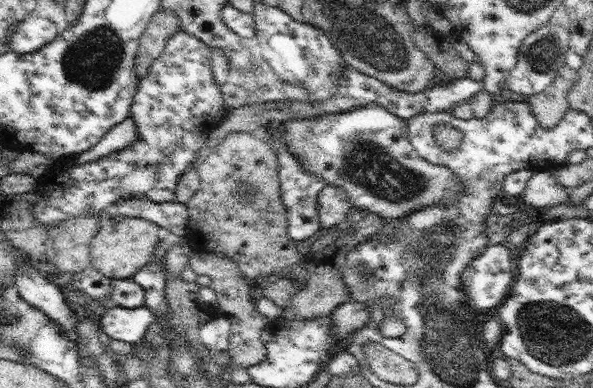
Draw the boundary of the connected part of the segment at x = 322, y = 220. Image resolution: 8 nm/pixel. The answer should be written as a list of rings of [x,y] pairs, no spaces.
[[[326,185],[318,195],[317,213],[319,223],[325,229],[341,225],[347,219],[347,212],[353,207],[350,197],[334,185]]]

